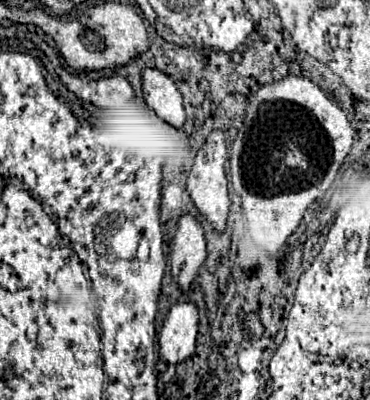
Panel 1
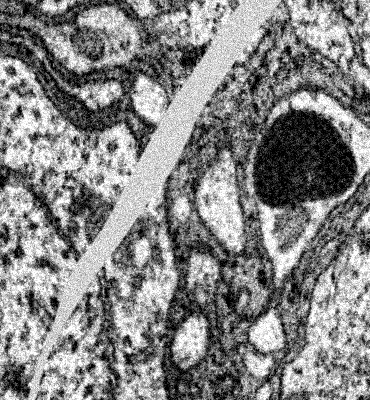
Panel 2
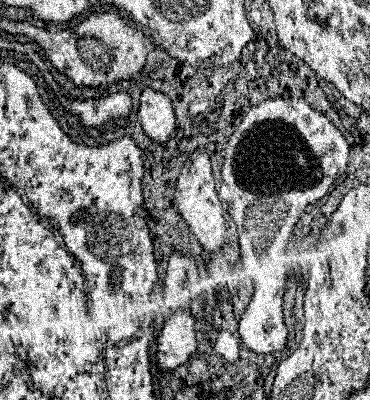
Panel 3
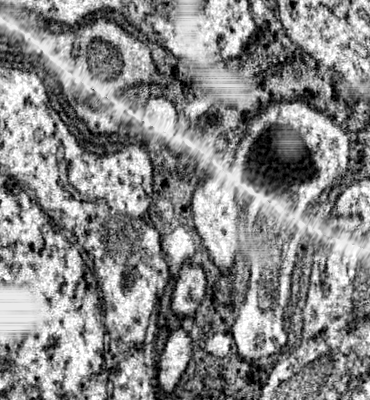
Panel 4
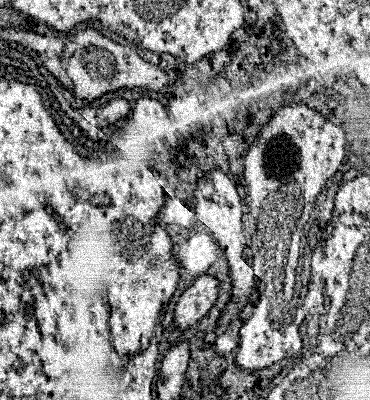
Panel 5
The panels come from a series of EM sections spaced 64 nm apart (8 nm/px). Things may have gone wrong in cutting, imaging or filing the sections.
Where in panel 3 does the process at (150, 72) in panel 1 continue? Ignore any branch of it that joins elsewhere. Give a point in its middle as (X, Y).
(156, 115)

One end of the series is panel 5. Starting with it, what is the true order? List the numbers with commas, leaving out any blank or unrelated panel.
5, 4, 3, 2, 1

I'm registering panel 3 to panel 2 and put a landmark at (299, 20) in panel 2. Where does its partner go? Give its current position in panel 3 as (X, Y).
(280, 23)

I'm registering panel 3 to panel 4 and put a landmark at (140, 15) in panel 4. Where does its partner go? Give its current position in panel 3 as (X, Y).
(138, 17)

